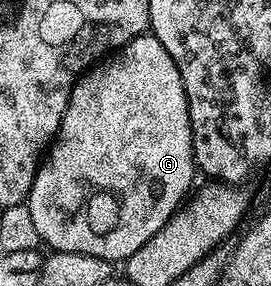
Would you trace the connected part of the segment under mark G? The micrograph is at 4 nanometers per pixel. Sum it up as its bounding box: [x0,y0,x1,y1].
[28,34,196,262]

